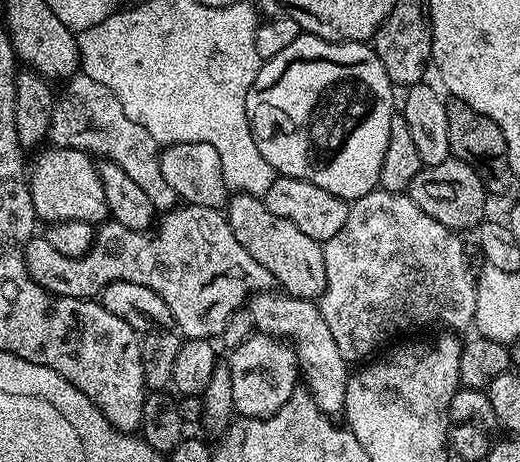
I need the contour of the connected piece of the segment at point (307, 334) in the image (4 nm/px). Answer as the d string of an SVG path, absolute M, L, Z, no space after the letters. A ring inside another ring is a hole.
M267 291L251 296L248 308L255 319L255 330L267 333L270 337L289 339L298 356L298 368L305 388L312 394L314 401L331 415L338 415L346 407L346 382L348 363L332 339L332 330L324 323L321 308L313 300L305 297L291 297L285 291Z

